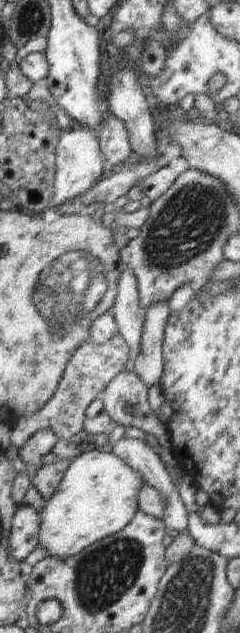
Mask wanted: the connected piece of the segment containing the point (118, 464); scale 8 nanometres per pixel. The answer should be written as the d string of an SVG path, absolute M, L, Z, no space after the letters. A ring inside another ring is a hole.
M109 448L83 451L65 471L61 483L54 494L45 500L40 515L39 545L47 549L48 556L68 558L77 555L92 543L120 532L127 527L138 509L137 494L143 483L141 474L129 467L120 457L113 454Z

